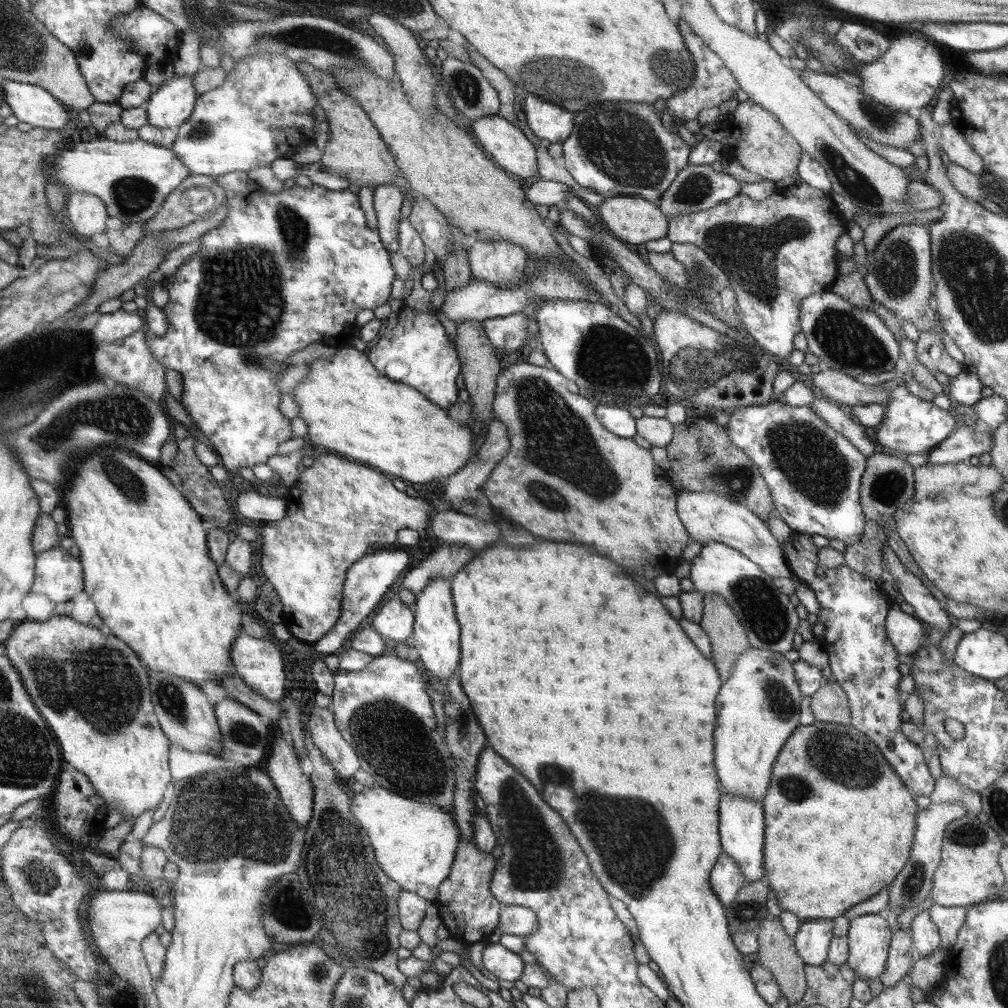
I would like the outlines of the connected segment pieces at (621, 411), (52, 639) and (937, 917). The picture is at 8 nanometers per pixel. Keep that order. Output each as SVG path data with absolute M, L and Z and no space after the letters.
M613 404L596 406L596 414L612 434L620 435L620 438L633 438L638 434L638 422L629 412L628 407L617 407Z
M52 616L48 620L38 621L21 621L14 629L12 636L5 641L7 647L7 655L15 662L16 668L22 675L24 687L27 688L28 694L34 700L35 706L40 706L40 715L55 730L56 738L60 738L60 746L63 747L64 761L70 763L76 770L87 774L91 779L92 786L95 786L100 797L106 801L106 806L110 810L116 809L122 814L122 819L130 820L137 818L150 808L156 808L162 800L162 794L170 782L170 770L168 770L168 754L170 754L169 739L166 734L160 730L158 726L158 716L154 716L155 710L152 710L151 699L151 682L148 682L148 672L146 668L140 664L136 651L132 650L124 641L118 637L108 633L106 630L97 629L92 625L85 625L72 619L70 616Z
M932 904L928 909L931 912L932 922L935 922L942 935L941 948L950 948L957 939L960 927L966 920L967 907L955 906L948 908L939 904Z

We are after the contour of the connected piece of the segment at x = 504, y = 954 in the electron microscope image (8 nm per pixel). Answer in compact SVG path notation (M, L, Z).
M486 942L482 952L482 964L487 972L494 974L498 980L516 982L524 972L524 960L510 952L501 943Z

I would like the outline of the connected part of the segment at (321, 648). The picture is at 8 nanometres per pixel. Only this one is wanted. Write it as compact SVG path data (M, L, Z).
M387 549L368 554L367 557L362 557L358 562L355 562L348 569L347 578L344 581L343 610L340 613L339 621L336 622L335 628L330 633L325 634L319 641L311 644L312 648L323 656L334 654L334 652L345 648L344 642L362 628L364 620L384 600L382 594L386 594L390 590L390 586L396 582L396 578L400 578L400 574L408 568L408 562L410 562L410 556L404 550Z

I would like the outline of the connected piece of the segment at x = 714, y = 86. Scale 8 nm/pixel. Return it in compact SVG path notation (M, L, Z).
M679 18L678 22L680 33L684 37L684 43L686 43L687 49L691 51L692 58L695 59L695 78L686 90L680 90L680 92L672 94L667 99L666 104L676 121L681 122L684 120L686 122L697 118L701 110L714 108L714 106L719 107L723 102L736 98L736 92L740 90L740 86L736 76L724 66L722 58L704 42L701 42L697 35L692 32L692 28L682 18Z

